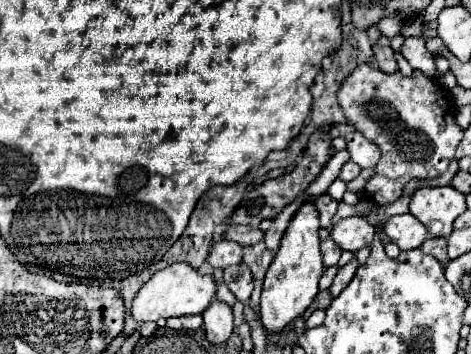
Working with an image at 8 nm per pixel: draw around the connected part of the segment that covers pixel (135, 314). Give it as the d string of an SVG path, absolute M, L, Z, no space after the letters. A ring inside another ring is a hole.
M176 263L168 269L162 269L158 273L154 273L150 277L150 281L144 283L144 287L134 297L130 315L136 323L158 321L158 319L168 319L168 317L182 317L182 315L194 315L194 313L202 313L214 301L214 295L216 295L216 283L214 283L212 275L202 277L190 265Z

